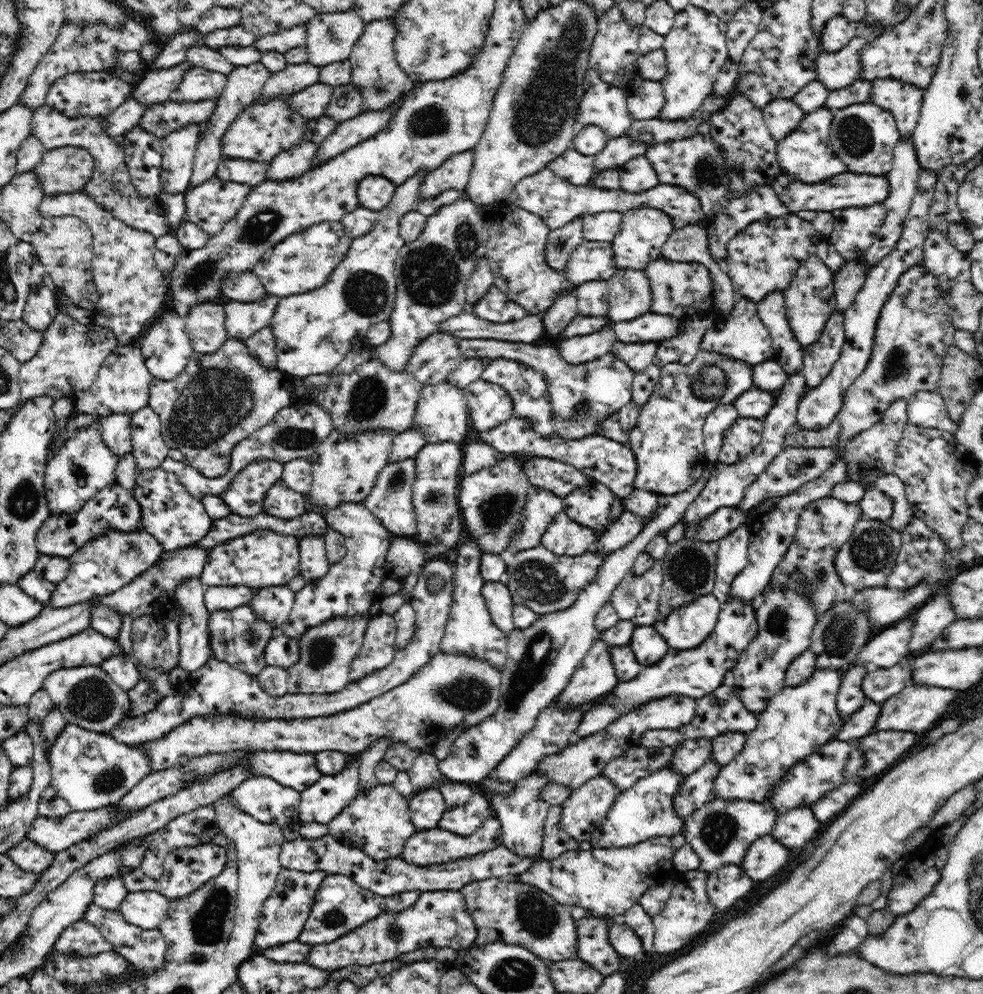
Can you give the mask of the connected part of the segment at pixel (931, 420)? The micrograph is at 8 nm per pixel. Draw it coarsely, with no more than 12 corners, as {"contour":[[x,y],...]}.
{"contour":[[918,392],[906,402],[910,425],[951,433],[949,417],[938,393]]}

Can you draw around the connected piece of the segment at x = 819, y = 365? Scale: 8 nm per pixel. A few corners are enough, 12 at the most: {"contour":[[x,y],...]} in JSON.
{"contour":[[841,311],[826,320],[820,338],[802,346],[801,372],[820,385],[844,344]]}

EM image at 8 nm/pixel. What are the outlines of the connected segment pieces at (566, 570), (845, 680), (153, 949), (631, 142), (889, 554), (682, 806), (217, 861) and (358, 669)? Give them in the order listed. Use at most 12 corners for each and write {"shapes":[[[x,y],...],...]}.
{"shapes":[[[542,545],[507,555],[502,582],[537,615],[572,606],[603,558]],[[869,668],[848,670],[836,694],[842,718],[856,712],[867,699],[860,684]],[[88,905],[96,926],[133,971],[161,971],[167,944],[157,929],[127,924],[118,910]],[[628,134],[594,155],[595,174],[644,156],[652,144]],[[861,519],[834,556],[851,592],[886,588],[900,533]],[[708,760],[682,780],[672,811],[686,818],[712,801],[721,767]],[[206,843],[171,850],[157,880],[122,869],[128,893],[173,901],[219,876],[226,849]],[[371,616],[351,681],[387,668],[398,649],[394,617]]]}

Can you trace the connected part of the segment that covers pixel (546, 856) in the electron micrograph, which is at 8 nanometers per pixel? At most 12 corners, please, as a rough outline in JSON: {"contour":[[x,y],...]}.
{"contour":[[560,805],[544,823],[540,858],[556,859],[579,842],[558,827]]}

